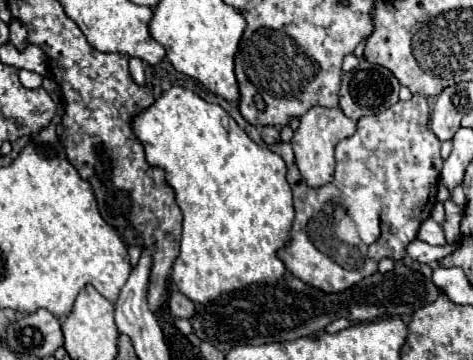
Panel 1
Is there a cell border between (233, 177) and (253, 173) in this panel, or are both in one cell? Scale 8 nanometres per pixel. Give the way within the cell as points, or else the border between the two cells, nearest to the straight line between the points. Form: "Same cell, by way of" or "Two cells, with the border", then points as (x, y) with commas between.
Same cell, by way of (237, 168)

